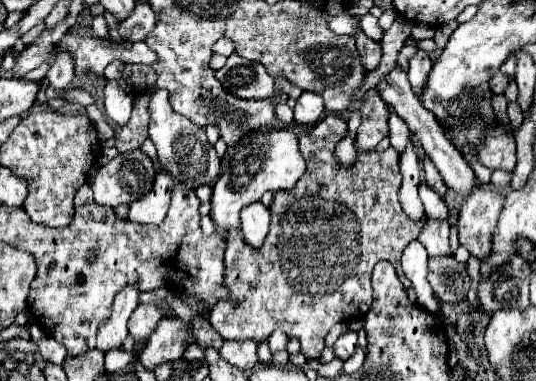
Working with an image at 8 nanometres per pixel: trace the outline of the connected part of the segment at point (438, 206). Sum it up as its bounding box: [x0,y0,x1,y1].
[419,183,449,221]

